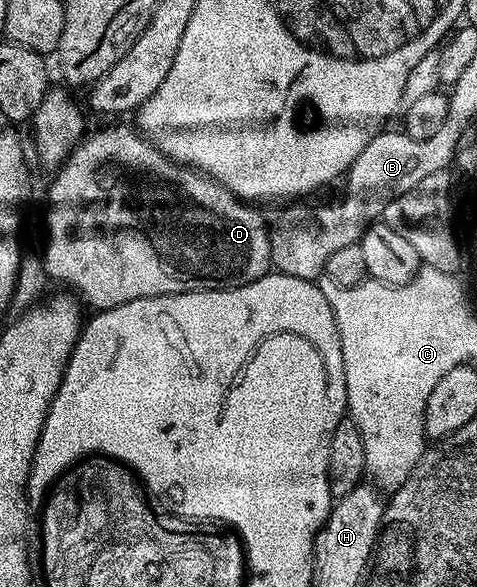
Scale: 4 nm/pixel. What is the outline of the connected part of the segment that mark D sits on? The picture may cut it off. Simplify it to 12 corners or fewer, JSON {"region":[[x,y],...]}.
{"region":[[132,124],[45,197],[90,310],[270,272],[260,208]]}

